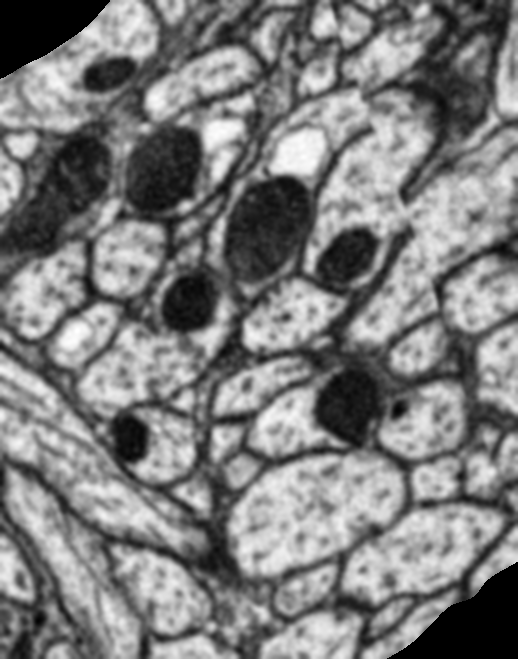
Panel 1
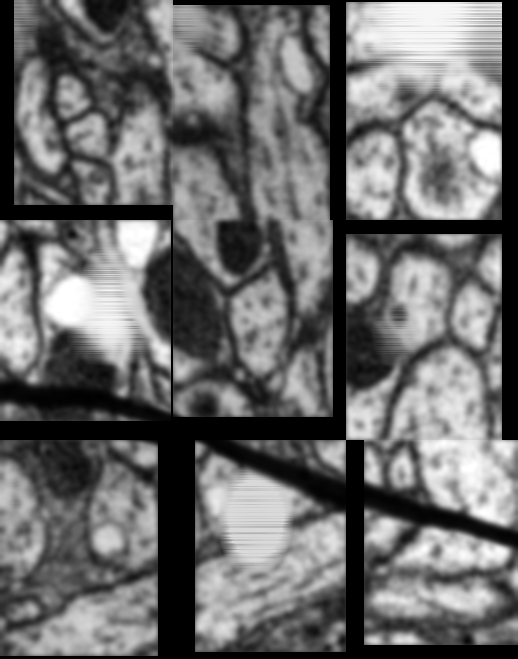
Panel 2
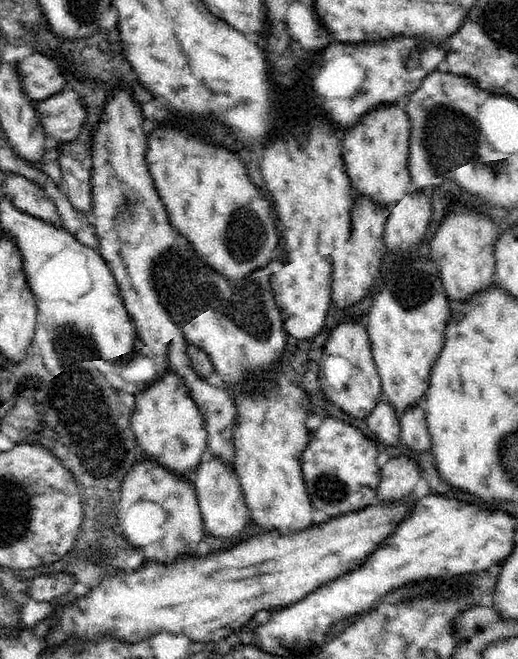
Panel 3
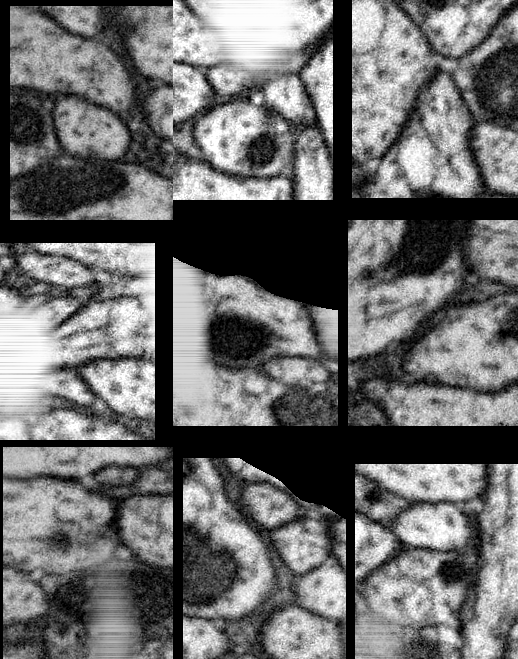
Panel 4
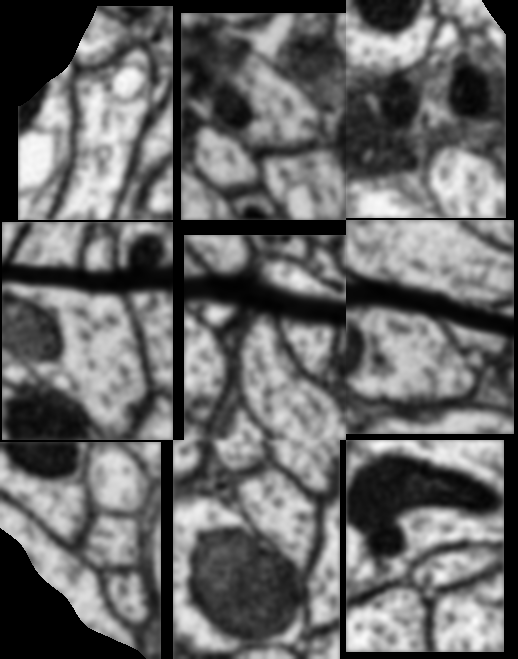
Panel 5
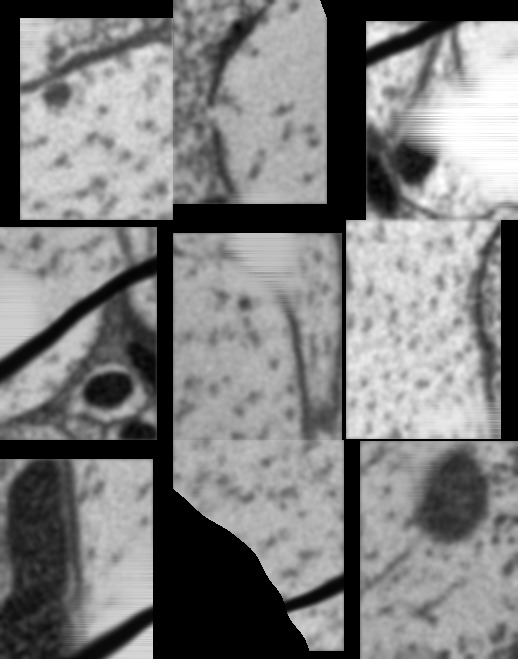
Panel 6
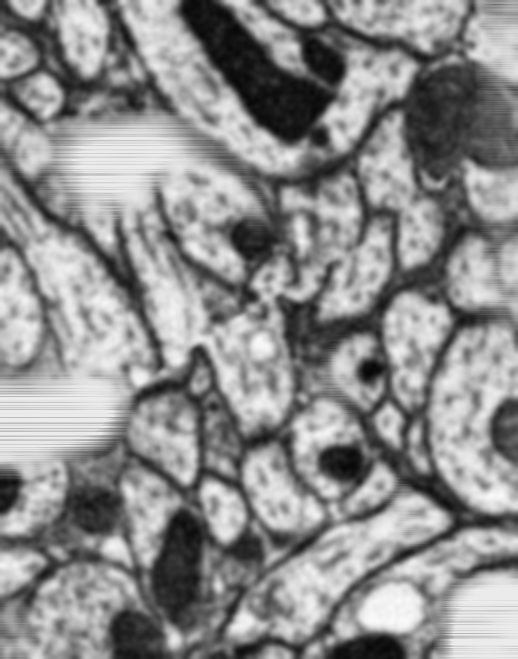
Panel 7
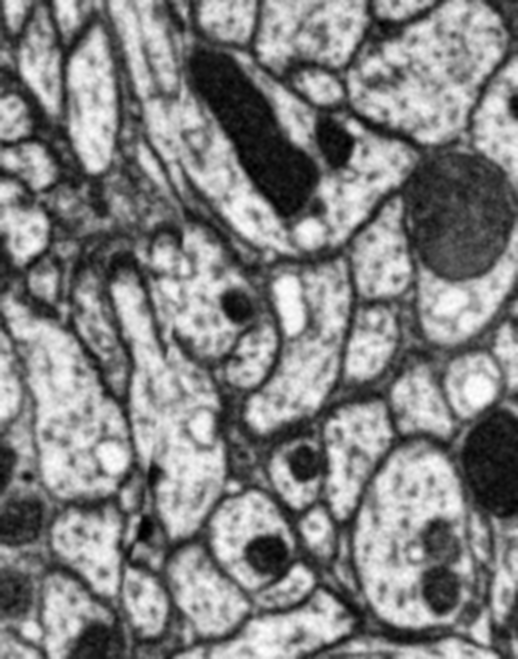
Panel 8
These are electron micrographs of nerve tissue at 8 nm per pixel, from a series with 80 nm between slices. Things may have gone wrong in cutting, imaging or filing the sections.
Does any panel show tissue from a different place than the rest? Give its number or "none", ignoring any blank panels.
6

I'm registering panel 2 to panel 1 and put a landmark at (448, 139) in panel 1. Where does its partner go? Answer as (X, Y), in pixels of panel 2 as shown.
(216, 113)

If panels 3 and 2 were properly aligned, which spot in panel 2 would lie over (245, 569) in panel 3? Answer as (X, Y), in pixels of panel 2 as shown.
(247, 580)

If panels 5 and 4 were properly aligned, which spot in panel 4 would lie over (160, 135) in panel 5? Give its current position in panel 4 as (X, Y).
(515, 506)

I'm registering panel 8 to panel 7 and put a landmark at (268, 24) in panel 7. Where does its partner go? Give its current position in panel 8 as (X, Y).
(279, 89)

